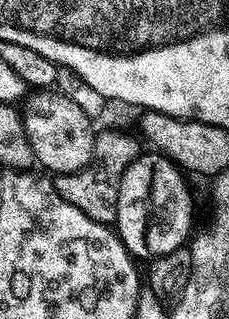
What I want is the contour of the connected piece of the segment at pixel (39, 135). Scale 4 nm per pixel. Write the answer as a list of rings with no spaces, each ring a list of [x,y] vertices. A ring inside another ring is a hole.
[[[44,90],[33,96],[36,97],[28,105],[23,105],[22,115],[35,163],[52,174],[77,172],[85,168],[92,160],[96,141],[93,117],[87,116],[78,102],[59,91]]]

